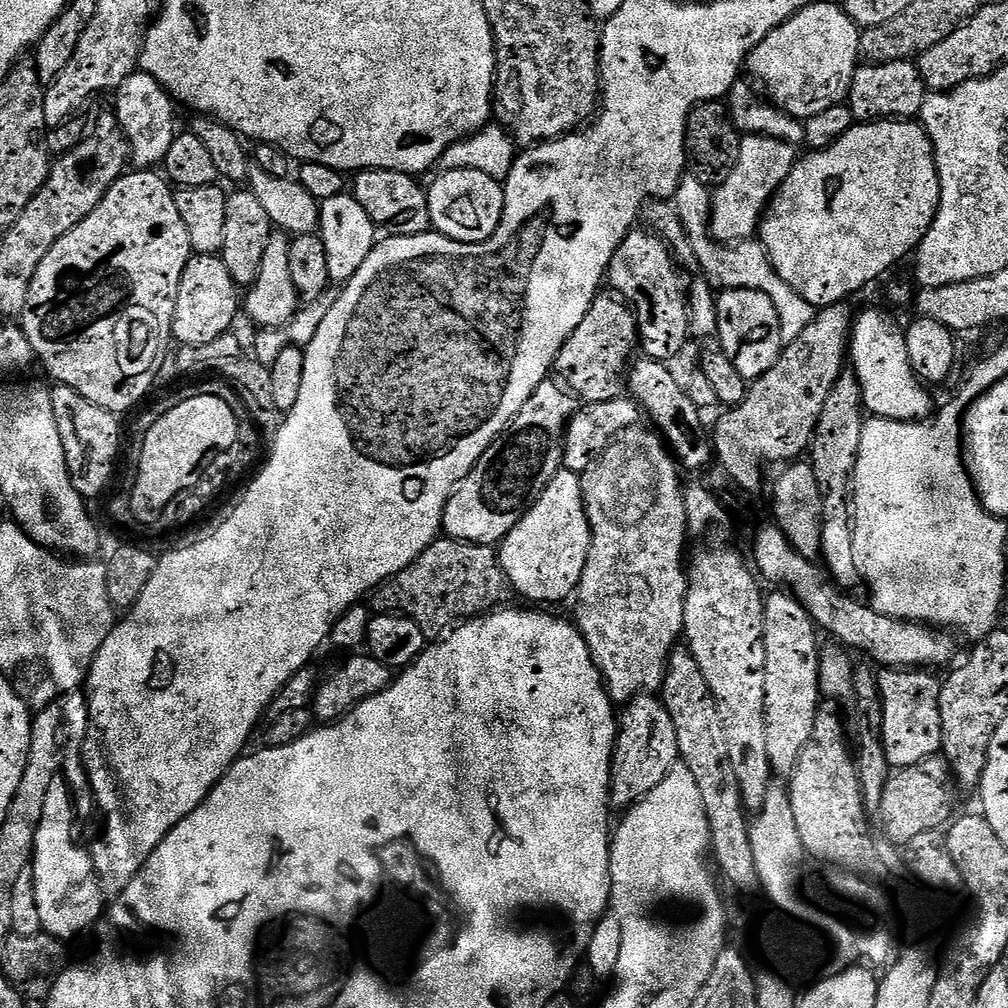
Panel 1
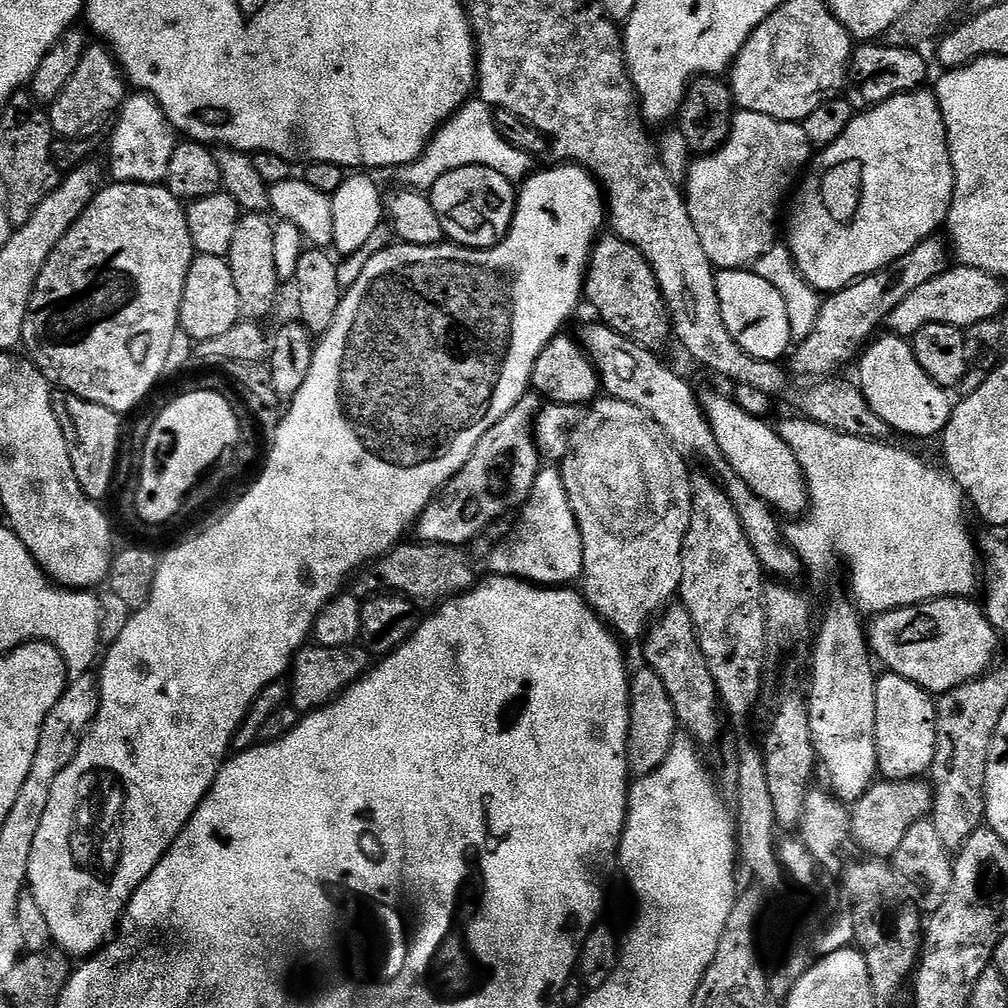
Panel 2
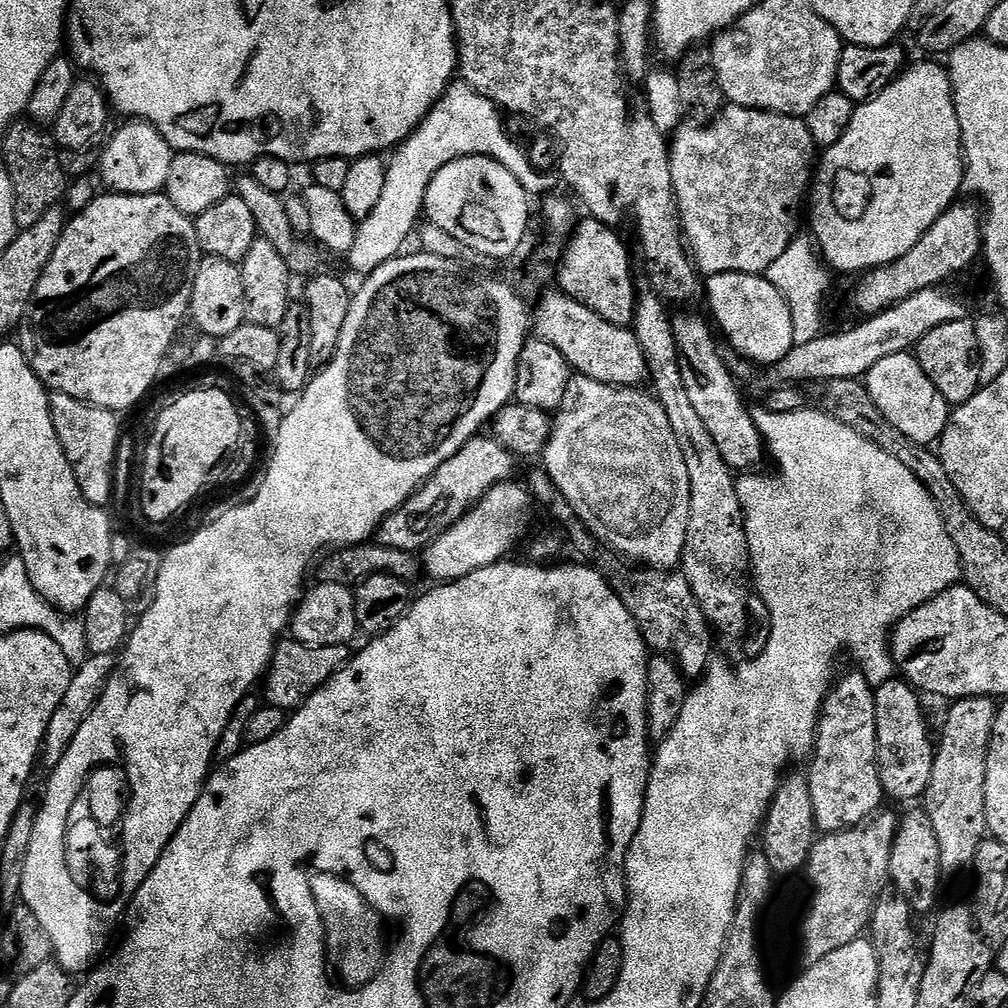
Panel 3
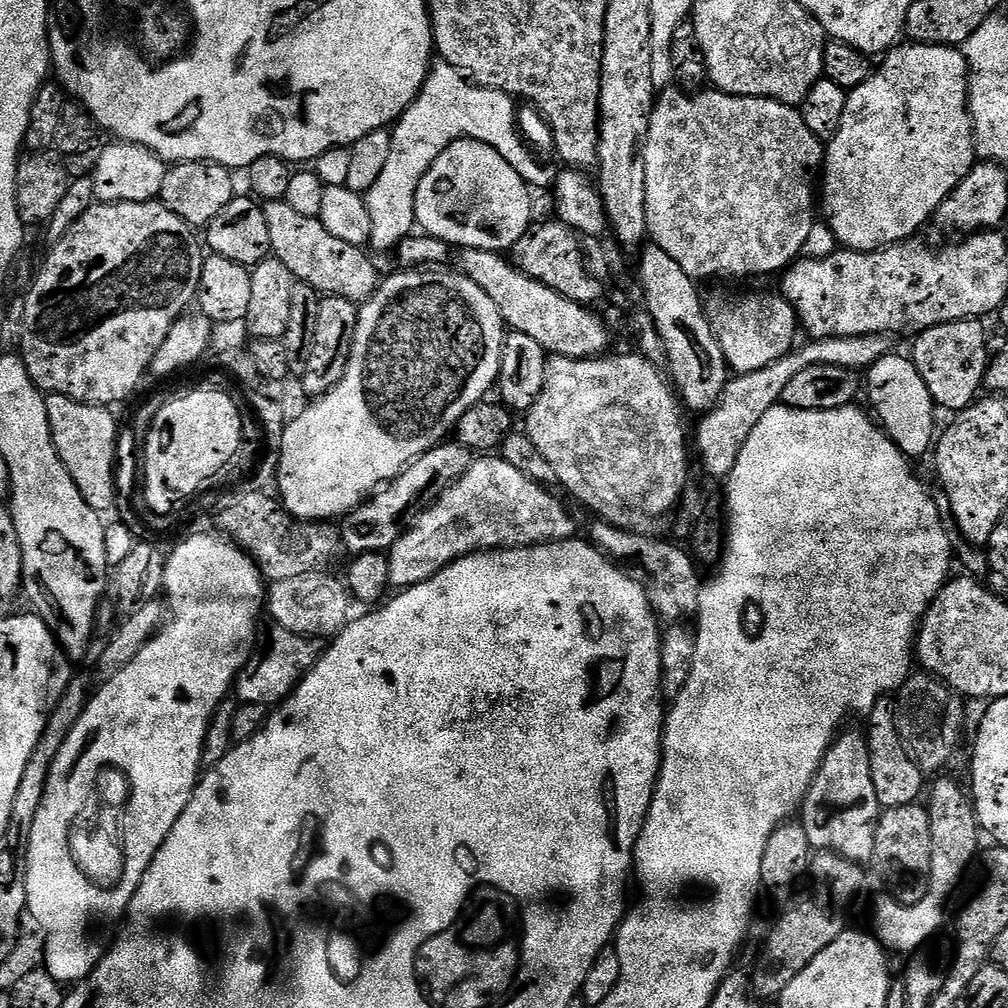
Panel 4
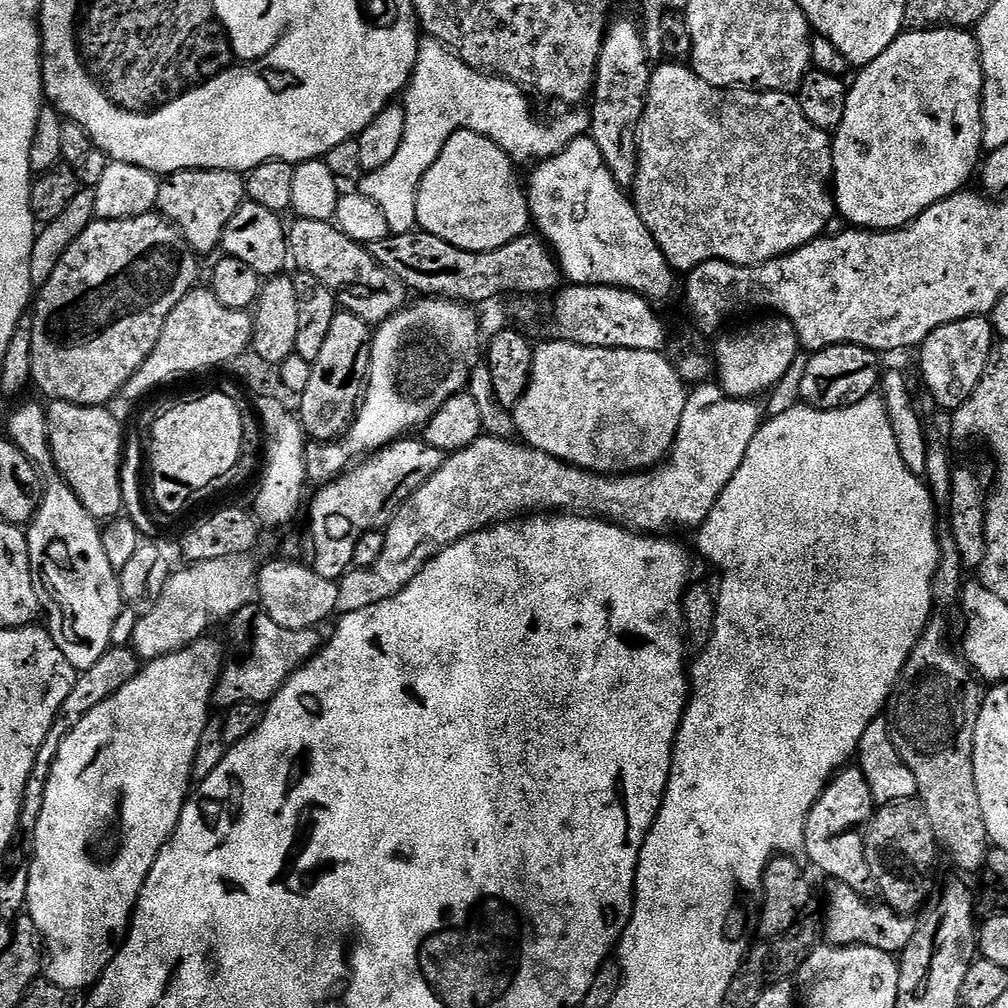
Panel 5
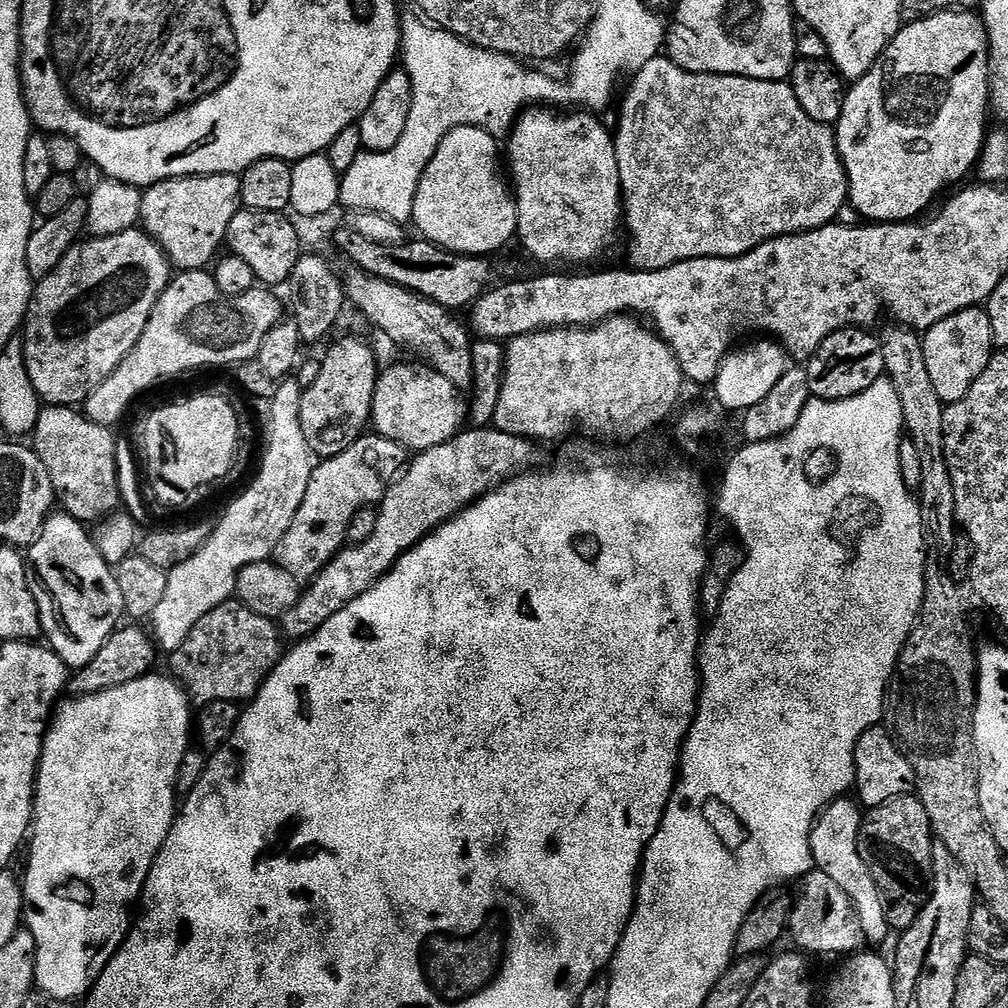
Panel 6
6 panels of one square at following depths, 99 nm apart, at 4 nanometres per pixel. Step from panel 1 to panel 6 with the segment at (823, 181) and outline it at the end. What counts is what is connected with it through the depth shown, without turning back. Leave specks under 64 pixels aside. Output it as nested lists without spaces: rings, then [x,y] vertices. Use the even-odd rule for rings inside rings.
[[[957,10],[955,12],[935,12],[921,20],[905,23],[900,32],[888,43],[888,51],[880,55],[880,61],[871,68],[863,78],[855,81],[845,91],[842,114],[834,126],[836,145],[840,161],[844,163],[844,173],[848,179],[848,204],[856,207],[856,212],[868,222],[912,222],[919,212],[924,212],[932,204],[932,199],[943,188],[951,184],[959,185],[968,171],[977,167],[980,154],[984,150],[984,142],[990,117],[990,93],[988,91],[988,31],[984,29],[984,21],[975,11]]]

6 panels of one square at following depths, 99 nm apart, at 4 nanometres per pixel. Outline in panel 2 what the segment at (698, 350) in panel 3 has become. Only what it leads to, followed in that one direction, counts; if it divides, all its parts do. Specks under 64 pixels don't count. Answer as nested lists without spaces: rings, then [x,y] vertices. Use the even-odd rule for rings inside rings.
[[[720,392],[703,393],[702,407],[704,417],[708,419],[708,425],[714,434],[714,442],[718,442],[718,450],[722,450],[722,454],[726,458],[726,462],[730,462],[734,474],[738,474],[738,478],[742,478],[742,482],[746,482],[746,486],[750,486],[750,490],[754,490],[754,494],[758,494],[758,498],[765,500],[768,507],[781,517],[803,517],[810,507],[808,484],[804,481],[802,466],[798,466],[798,458],[794,458],[794,450],[790,450],[787,442],[780,437],[779,431],[775,427],[771,428],[768,420],[759,420],[746,414],[746,410],[742,410],[742,406],[738,406],[731,395],[723,396]]]

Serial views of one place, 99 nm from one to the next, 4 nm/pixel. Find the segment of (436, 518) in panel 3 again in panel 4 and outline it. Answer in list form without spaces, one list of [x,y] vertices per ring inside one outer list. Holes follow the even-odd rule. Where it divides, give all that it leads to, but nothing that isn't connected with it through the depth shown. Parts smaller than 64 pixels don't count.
[[[445,442],[437,448],[431,448],[426,454],[412,461],[401,470],[399,476],[389,480],[375,494],[369,495],[360,507],[343,517],[344,528],[339,529],[343,547],[352,554],[361,552],[384,552],[398,542],[400,533],[405,527],[404,515],[423,498],[427,492],[435,493],[456,480],[465,472],[474,459],[473,453],[459,442]]]

